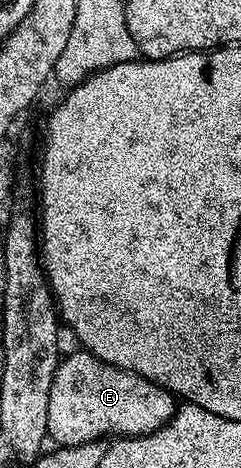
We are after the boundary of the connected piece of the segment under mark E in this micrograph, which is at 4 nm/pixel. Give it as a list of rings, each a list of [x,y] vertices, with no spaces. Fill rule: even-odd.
[[[79,350],[63,357],[50,386],[50,408],[46,414],[48,440],[61,448],[82,446],[105,438],[148,436],[171,420],[177,397],[162,386],[117,364],[102,362],[93,352]]]

